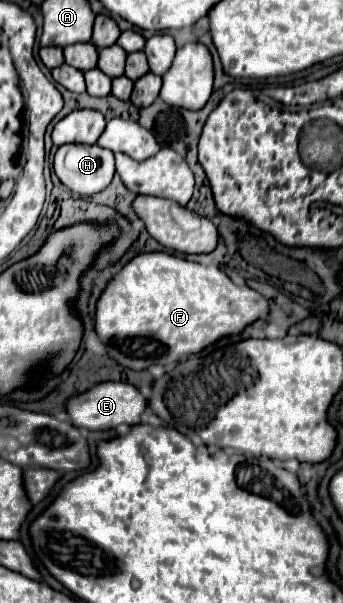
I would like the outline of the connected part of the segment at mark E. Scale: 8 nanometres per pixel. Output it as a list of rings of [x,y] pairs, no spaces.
[[[123,382],[97,384],[93,390],[71,398],[67,406],[71,422],[77,428],[89,428],[89,430],[115,430],[119,424],[137,426],[141,424],[141,416],[145,410],[147,410],[147,398],[133,384],[123,384]]]

